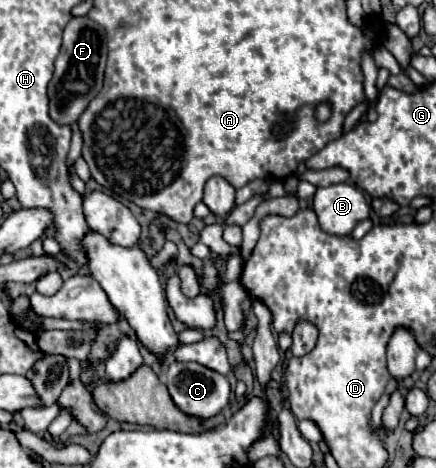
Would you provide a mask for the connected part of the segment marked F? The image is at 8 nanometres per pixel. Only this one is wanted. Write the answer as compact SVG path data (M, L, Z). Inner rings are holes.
M88 17L70 19L64 27L62 49L56 57L54 77L48 83L48 113L58 125L72 125L88 103L100 93L106 67L106 31Z

